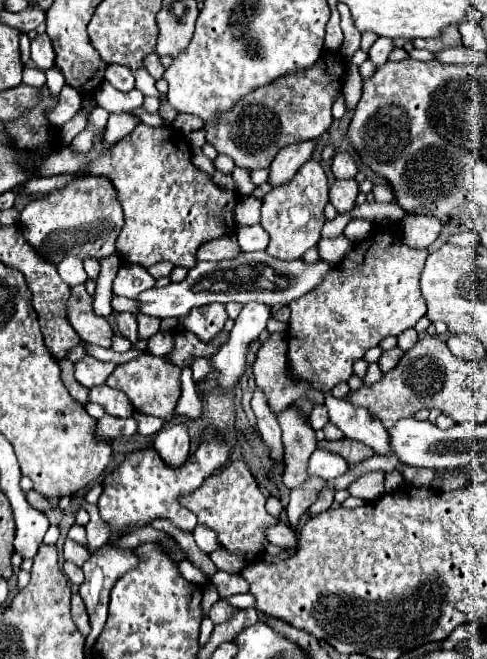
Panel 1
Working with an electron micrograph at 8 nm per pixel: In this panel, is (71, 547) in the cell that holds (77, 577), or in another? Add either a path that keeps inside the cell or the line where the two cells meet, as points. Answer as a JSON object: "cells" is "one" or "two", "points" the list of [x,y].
{"cells":"two","points":[[66,561],[72,562],[74,563],[74,565],[77,565],[78,567],[82,568]]}

